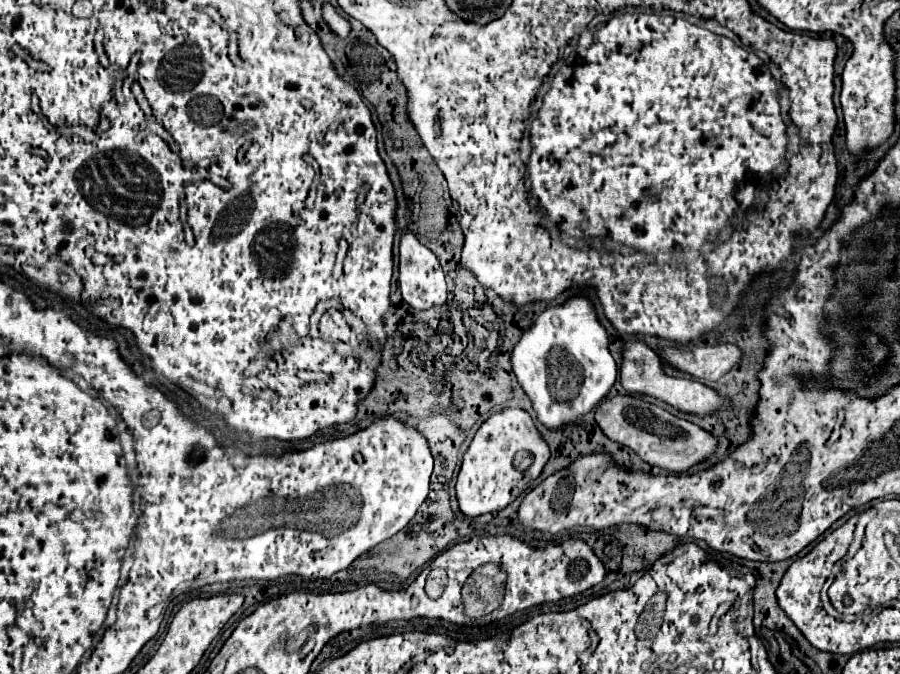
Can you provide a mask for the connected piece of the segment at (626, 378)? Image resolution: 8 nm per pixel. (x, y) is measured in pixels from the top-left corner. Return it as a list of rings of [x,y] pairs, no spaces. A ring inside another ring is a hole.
[[[630,339],[622,345],[622,367],[620,367],[620,383],[626,391],[636,391],[636,393],[646,393],[652,395],[660,401],[670,403],[672,407],[684,411],[684,413],[694,413],[694,415],[714,415],[720,407],[728,405],[726,399],[722,399],[714,389],[692,381],[692,379],[676,379],[668,377],[660,365],[658,355],[644,343]]]

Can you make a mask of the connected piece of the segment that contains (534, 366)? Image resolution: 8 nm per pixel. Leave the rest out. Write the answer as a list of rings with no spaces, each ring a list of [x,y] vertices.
[[[572,295],[562,305],[554,305],[542,311],[534,319],[532,327],[524,331],[518,343],[514,345],[510,353],[510,363],[512,363],[512,371],[518,377],[518,383],[522,385],[524,393],[532,399],[538,419],[548,429],[574,423],[580,415],[592,411],[600,403],[600,399],[612,389],[616,375],[618,375],[616,363],[608,351],[606,329],[600,325],[596,309],[586,295]]]

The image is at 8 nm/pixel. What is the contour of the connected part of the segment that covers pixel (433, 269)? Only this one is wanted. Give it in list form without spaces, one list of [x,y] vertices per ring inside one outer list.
[[[412,231],[402,233],[400,247],[402,247],[402,255],[400,255],[398,269],[400,269],[400,289],[402,289],[404,301],[414,309],[428,309],[428,307],[442,305],[446,301],[446,281],[444,281],[444,273],[438,263],[438,257],[428,247],[424,247],[414,237]]]

